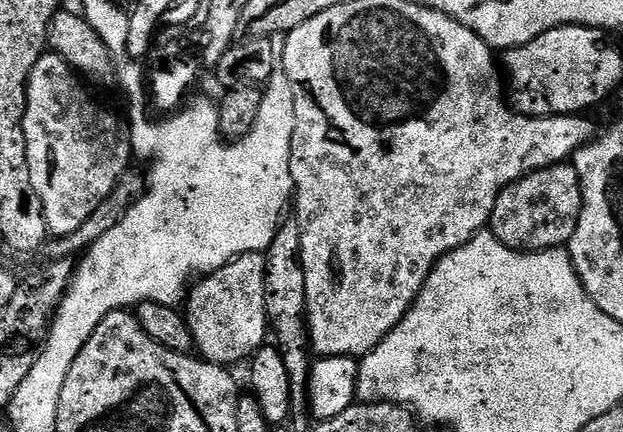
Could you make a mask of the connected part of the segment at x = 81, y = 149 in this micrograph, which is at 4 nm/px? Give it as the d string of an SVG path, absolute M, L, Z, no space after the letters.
M54 51L45 52L44 56L34 63L34 71L30 71L28 80L28 102L24 116L26 131L26 159L30 163L30 179L34 182L34 191L38 191L38 199L46 211L48 232L52 237L65 237L90 215L106 198L118 183L118 179L130 168L133 160L132 142L129 130L107 109L92 98L92 93L83 85L81 74L71 69Z

